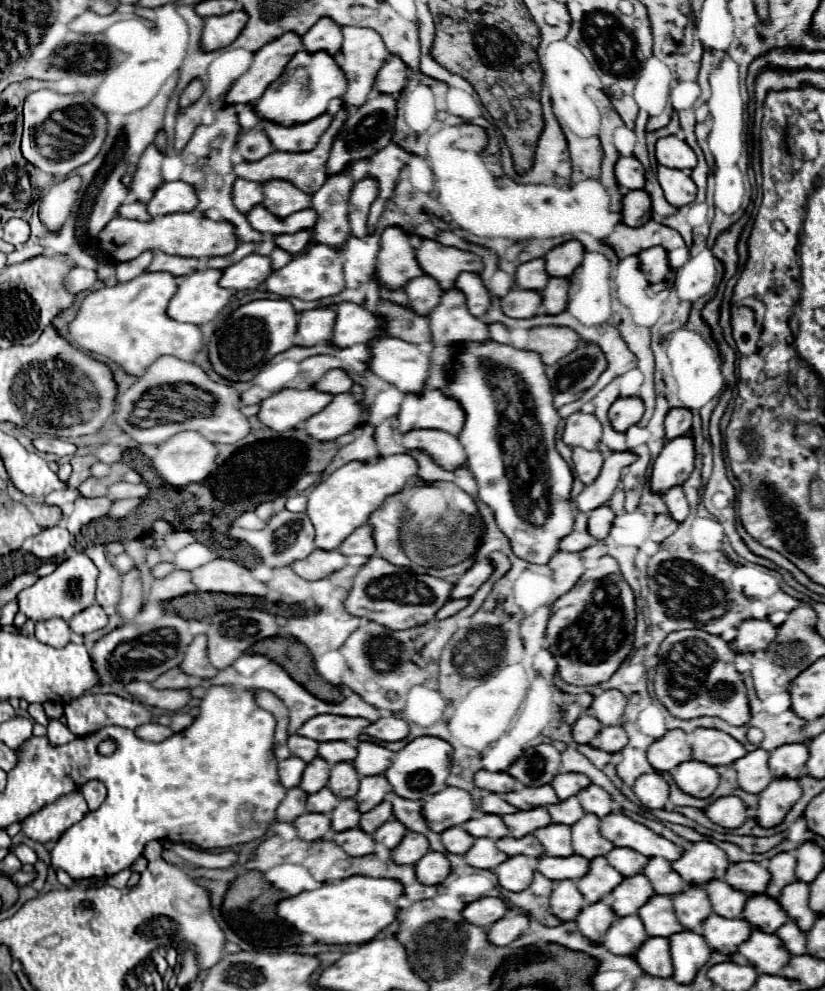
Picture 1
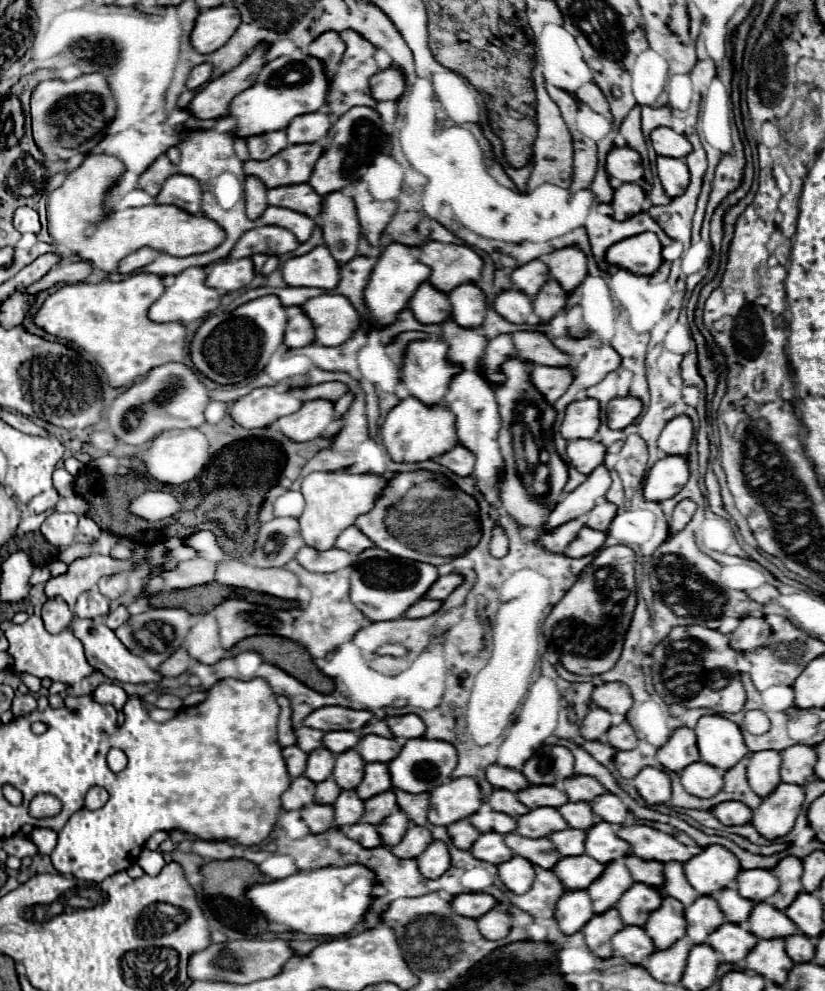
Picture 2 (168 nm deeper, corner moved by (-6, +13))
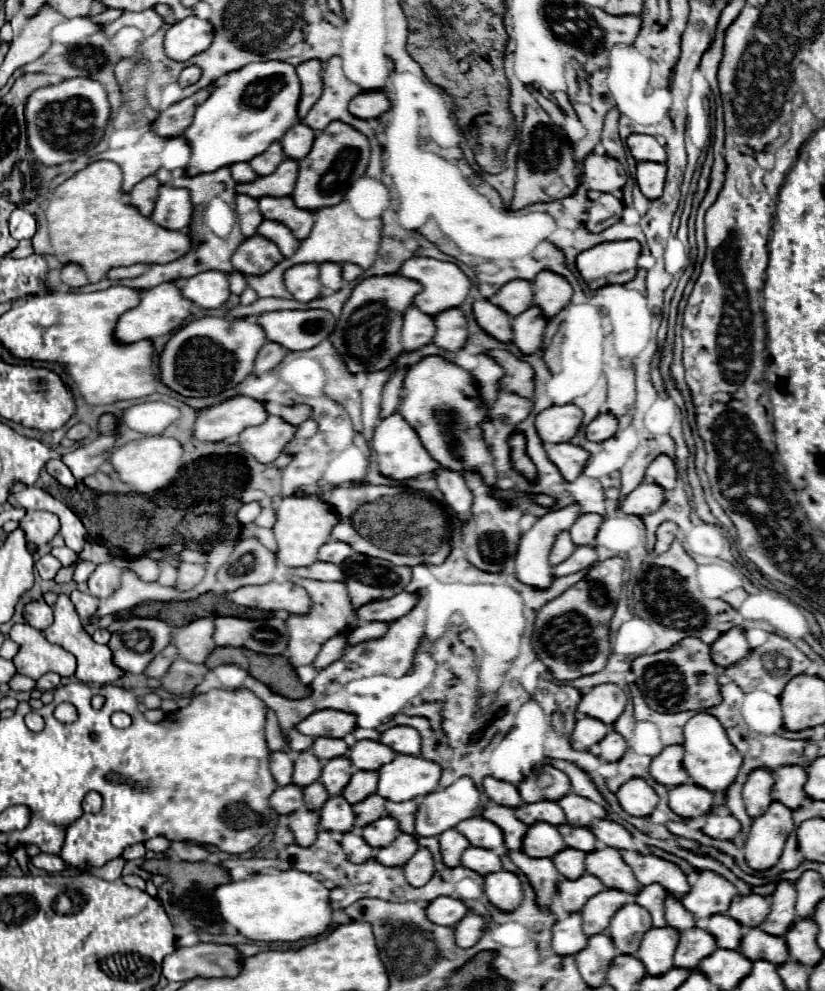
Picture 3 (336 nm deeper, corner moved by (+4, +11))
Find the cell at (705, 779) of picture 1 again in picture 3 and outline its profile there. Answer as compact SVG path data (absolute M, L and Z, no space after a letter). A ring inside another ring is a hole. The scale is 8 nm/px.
M680 784L670 790L670 808L682 818L698 818L708 814L714 794L698 784Z

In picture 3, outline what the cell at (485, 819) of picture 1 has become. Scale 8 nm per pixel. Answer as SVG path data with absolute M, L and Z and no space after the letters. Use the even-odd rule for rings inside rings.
M474 816L474 818L468 818L468 820L460 822L456 826L456 830L460 830L468 838L468 842L472 846L496 850L498 854L504 850L504 834L502 834L502 830L494 822L488 822L482 816Z

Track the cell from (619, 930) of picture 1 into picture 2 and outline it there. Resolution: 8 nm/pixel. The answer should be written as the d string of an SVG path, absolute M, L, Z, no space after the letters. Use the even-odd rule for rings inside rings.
M626 926L612 938L612 948L616 956L622 956L628 964L644 964L644 960L654 954L654 944L646 936L644 928Z

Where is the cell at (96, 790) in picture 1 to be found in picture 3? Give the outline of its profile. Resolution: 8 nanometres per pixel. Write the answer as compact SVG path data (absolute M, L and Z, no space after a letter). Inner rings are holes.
M94 790L88 792L84 802L82 802L82 808L84 808L84 812L98 812L102 808L102 796Z

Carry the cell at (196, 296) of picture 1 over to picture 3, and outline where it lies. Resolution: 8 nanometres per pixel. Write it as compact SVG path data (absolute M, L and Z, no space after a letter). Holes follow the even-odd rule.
M162 282L156 288L144 290L140 304L120 316L120 322L116 326L116 340L136 342L136 340L156 338L156 336L174 332L192 314L192 308L194 308L194 302L182 294L182 290L178 288L176 282Z

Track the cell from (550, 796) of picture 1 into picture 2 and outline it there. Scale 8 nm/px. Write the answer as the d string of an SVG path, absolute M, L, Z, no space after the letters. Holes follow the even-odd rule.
M530 786L530 788L522 790L522 792L518 792L516 796L530 810L532 808L540 808L540 806L558 808L558 806L562 806L562 804L568 802L568 796L562 790L554 788L554 786Z

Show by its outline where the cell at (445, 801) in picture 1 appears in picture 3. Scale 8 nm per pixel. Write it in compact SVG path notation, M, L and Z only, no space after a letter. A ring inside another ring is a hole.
M458 778L456 784L450 784L442 790L434 790L422 798L422 802L418 804L418 812L416 812L416 832L420 836L442 834L444 830L454 828L458 822L472 818L478 804L480 804L480 792L476 790L474 782L470 778Z

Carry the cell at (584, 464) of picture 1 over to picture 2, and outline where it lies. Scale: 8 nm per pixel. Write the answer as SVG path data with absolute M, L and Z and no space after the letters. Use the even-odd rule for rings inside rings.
M570 440L566 454L578 472L590 474L598 464L604 462L606 448L596 440Z

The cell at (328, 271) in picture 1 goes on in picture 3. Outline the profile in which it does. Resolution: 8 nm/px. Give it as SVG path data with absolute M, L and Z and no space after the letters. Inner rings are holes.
M304 262L288 268L284 272L284 284L288 292L300 302L310 302L324 292L324 286L318 278L318 264L314 262Z

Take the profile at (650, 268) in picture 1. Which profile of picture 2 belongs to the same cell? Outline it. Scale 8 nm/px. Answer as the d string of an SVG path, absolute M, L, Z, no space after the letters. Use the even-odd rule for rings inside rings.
M642 232L638 236L612 244L606 250L606 260L608 264L626 268L628 272L652 276L662 264L660 252L662 246L658 242L658 236L654 236L652 232Z

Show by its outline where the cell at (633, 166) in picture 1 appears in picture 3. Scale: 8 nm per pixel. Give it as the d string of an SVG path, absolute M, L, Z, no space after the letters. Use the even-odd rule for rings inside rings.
M590 154L584 160L584 182L588 190L614 192L626 184L626 170L612 156Z

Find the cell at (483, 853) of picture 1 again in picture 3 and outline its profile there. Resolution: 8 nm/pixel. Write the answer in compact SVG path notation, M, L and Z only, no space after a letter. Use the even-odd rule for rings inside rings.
M468 846L464 850L462 864L470 870L476 870L482 876L496 872L496 870L502 870L500 856L494 850L486 850L486 848L478 848L478 846Z

